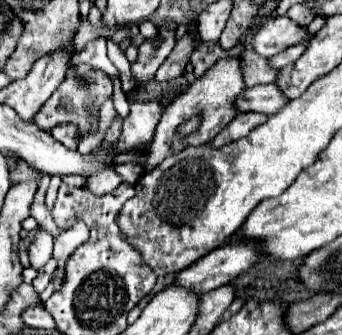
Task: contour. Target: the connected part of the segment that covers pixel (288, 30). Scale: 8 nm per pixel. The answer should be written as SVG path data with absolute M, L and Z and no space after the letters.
M276 16L260 26L250 44L256 54L270 58L292 44L302 44L308 40L310 36L306 34L306 28L296 28L296 24L292 24L286 16Z

